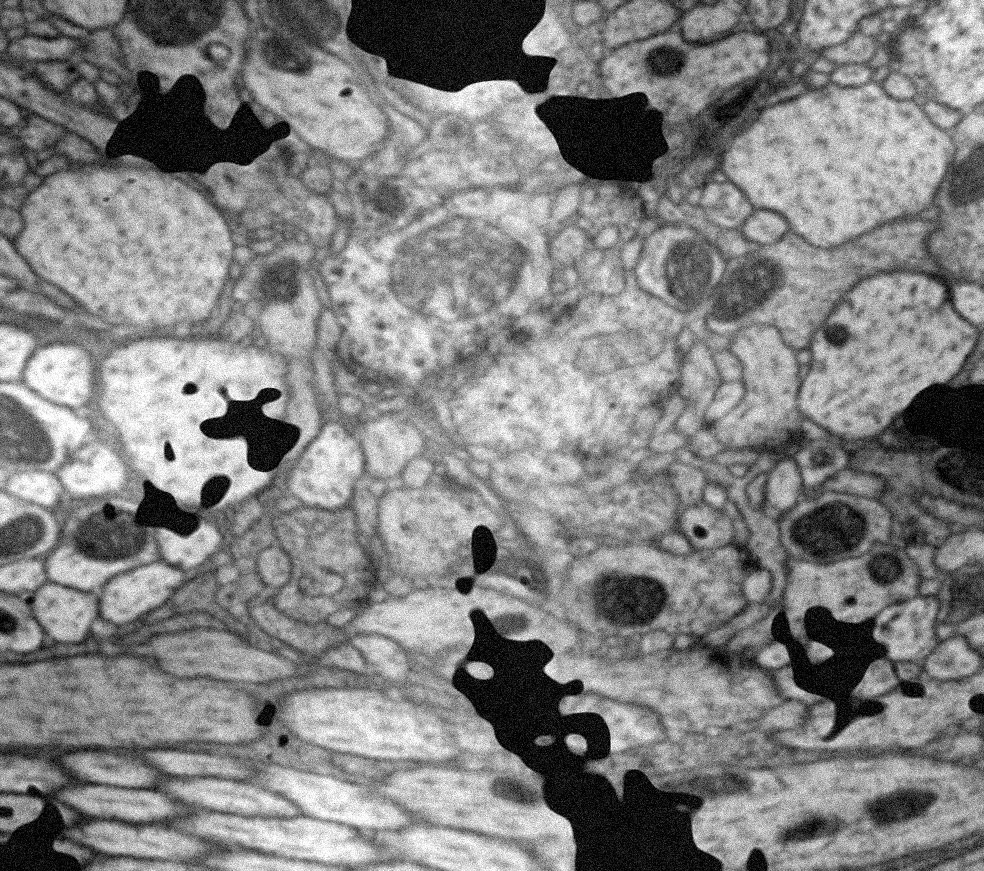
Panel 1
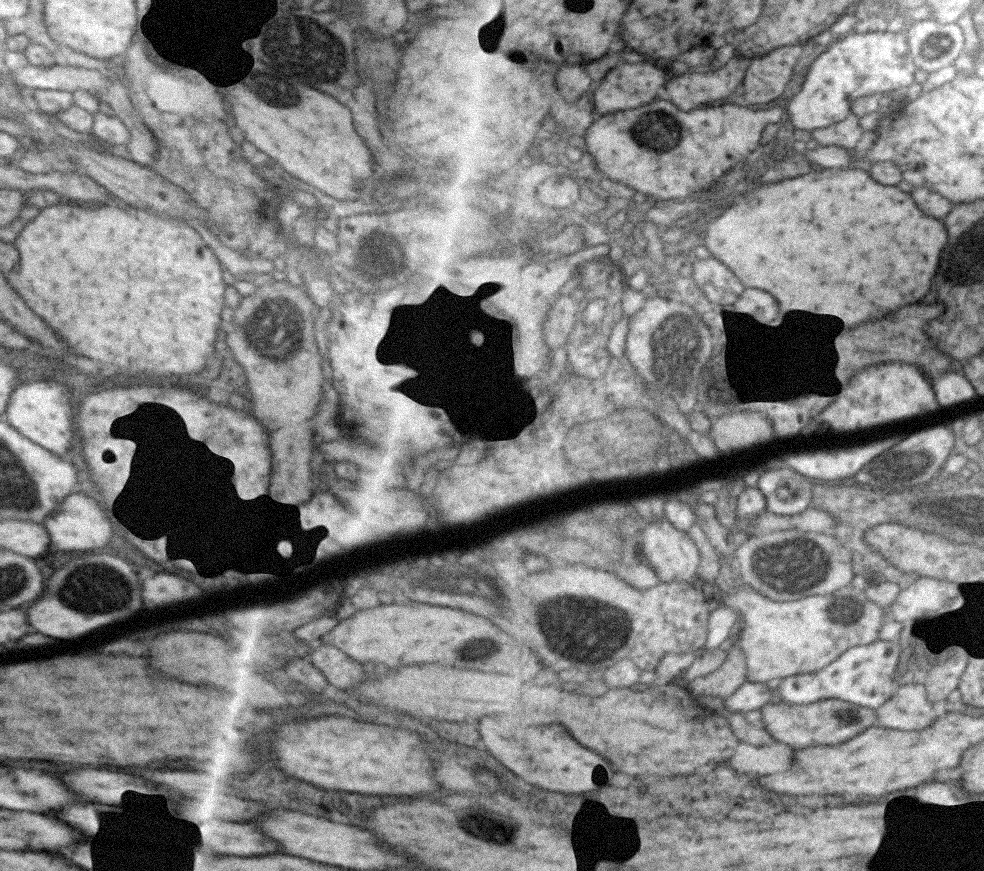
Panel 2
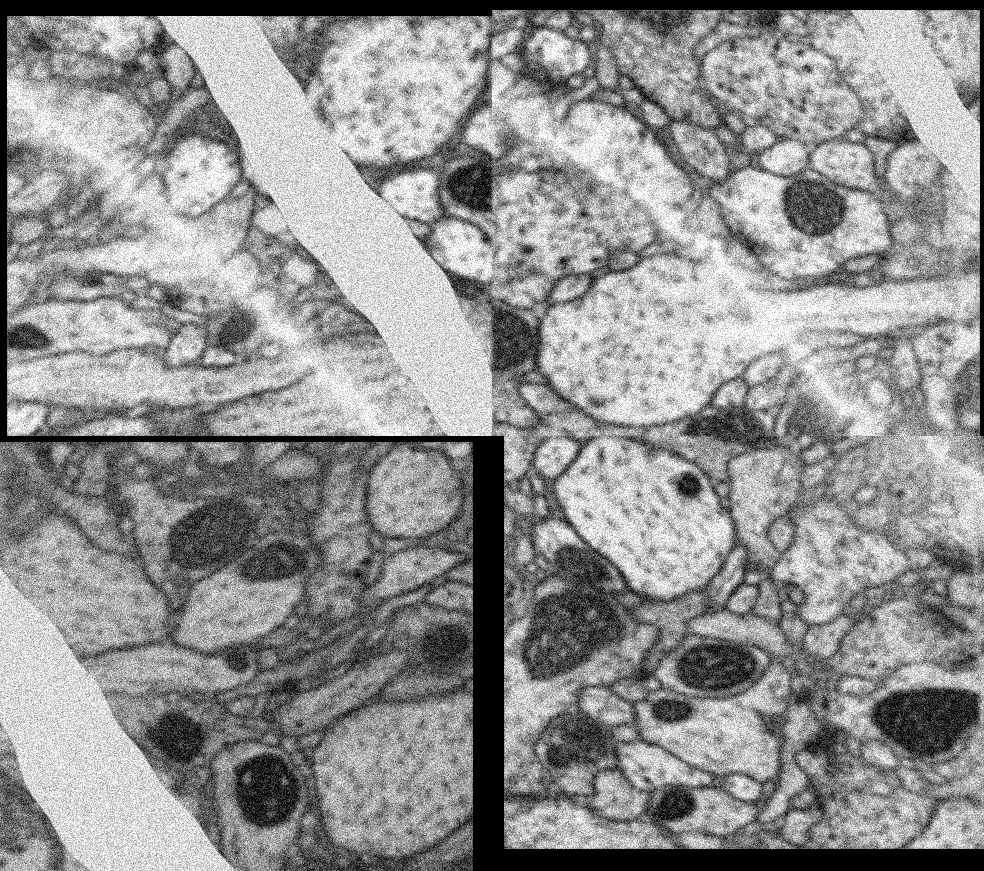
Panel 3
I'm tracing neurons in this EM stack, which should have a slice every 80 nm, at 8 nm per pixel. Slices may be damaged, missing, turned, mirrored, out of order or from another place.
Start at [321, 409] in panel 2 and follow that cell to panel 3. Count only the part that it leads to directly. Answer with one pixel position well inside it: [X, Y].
[177, 63]

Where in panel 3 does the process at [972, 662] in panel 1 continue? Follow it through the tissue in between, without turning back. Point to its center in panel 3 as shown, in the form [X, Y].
[615, 798]

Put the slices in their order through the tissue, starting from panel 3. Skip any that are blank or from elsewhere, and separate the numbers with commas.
3, 2, 1

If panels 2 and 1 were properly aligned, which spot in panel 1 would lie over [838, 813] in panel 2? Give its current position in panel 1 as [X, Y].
[875, 760]

